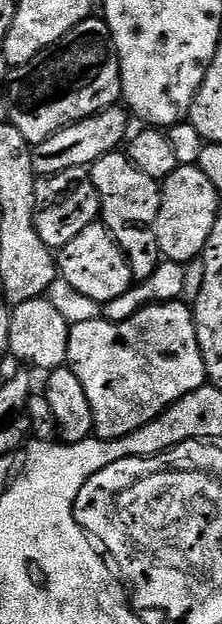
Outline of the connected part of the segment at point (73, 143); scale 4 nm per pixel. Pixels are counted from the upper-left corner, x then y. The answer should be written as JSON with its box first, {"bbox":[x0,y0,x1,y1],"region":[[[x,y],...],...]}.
{"bbox":[32,104,132,176],"region":[[[122,104],[110,106],[107,110],[96,112],[84,120],[73,122],[71,126],[66,126],[51,138],[45,138],[33,147],[32,164],[35,175],[49,176],[64,172],[68,168],[93,166],[96,160],[115,153],[121,147],[118,145],[122,141],[122,145],[127,141],[128,135],[131,133],[130,122],[132,123],[132,115]]]}

